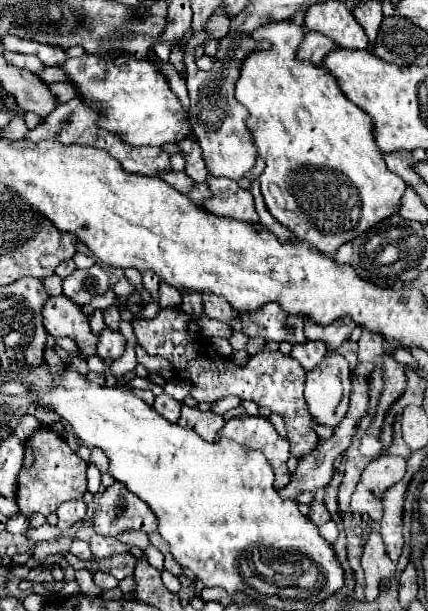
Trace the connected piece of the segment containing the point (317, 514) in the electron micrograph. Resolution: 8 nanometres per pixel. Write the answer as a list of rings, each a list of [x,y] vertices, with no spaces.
[[[314,499],[314,501],[310,503],[310,513],[308,513],[308,517],[310,517],[318,527],[332,519],[332,515],[330,515],[330,511],[326,509],[324,501],[318,501],[318,499]]]

